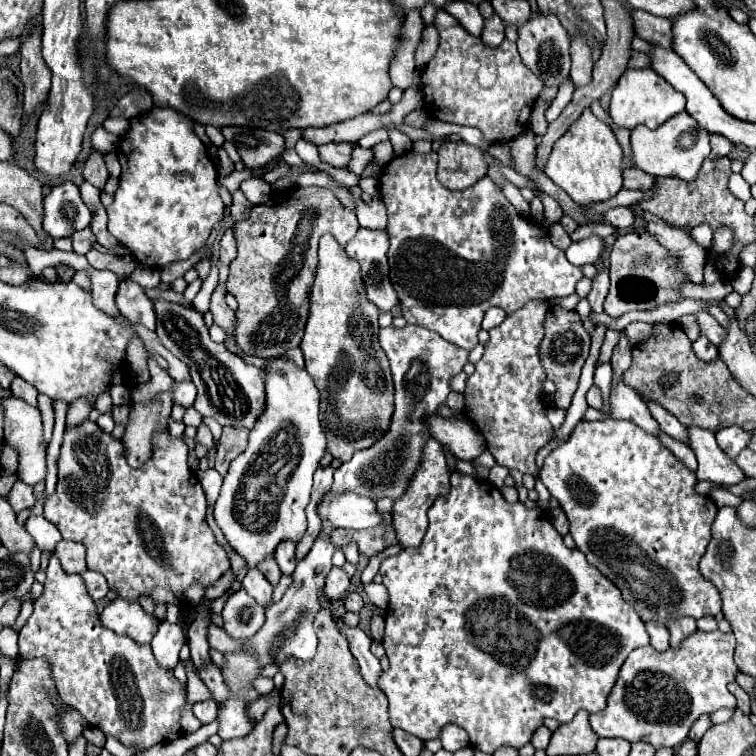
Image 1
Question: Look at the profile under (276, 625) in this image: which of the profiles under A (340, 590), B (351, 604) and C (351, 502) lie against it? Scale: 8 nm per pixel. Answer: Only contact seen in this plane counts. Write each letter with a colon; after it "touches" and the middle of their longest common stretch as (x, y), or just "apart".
A: touches (325, 580)
B: apart
C: touches (328, 523)

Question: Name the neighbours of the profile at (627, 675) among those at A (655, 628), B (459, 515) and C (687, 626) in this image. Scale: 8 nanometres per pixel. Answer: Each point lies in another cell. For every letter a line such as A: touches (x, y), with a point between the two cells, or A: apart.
A: touches (658, 649)
B: touches (617, 677)
C: touches (684, 638)

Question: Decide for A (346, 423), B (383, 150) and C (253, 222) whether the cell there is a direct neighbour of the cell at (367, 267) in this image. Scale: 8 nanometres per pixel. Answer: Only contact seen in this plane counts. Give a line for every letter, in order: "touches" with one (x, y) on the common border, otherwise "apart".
A: touches (361, 280)
B: apart
C: touches (352, 237)

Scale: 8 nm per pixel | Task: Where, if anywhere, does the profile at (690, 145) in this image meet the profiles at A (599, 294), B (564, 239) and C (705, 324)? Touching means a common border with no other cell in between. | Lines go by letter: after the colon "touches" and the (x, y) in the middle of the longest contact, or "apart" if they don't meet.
A: apart
B: apart
C: apart

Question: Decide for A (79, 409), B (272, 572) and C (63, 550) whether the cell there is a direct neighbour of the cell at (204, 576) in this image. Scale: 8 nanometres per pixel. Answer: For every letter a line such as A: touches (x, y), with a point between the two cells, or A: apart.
A: touches (76, 426)
B: apart
C: touches (84, 548)

